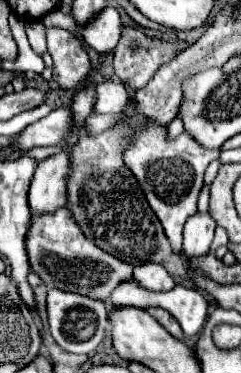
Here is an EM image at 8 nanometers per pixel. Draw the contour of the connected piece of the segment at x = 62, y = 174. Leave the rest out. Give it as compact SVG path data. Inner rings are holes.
M59 151L37 165L29 189L29 207L39 213L51 213L67 203L67 177L71 175L71 157Z

